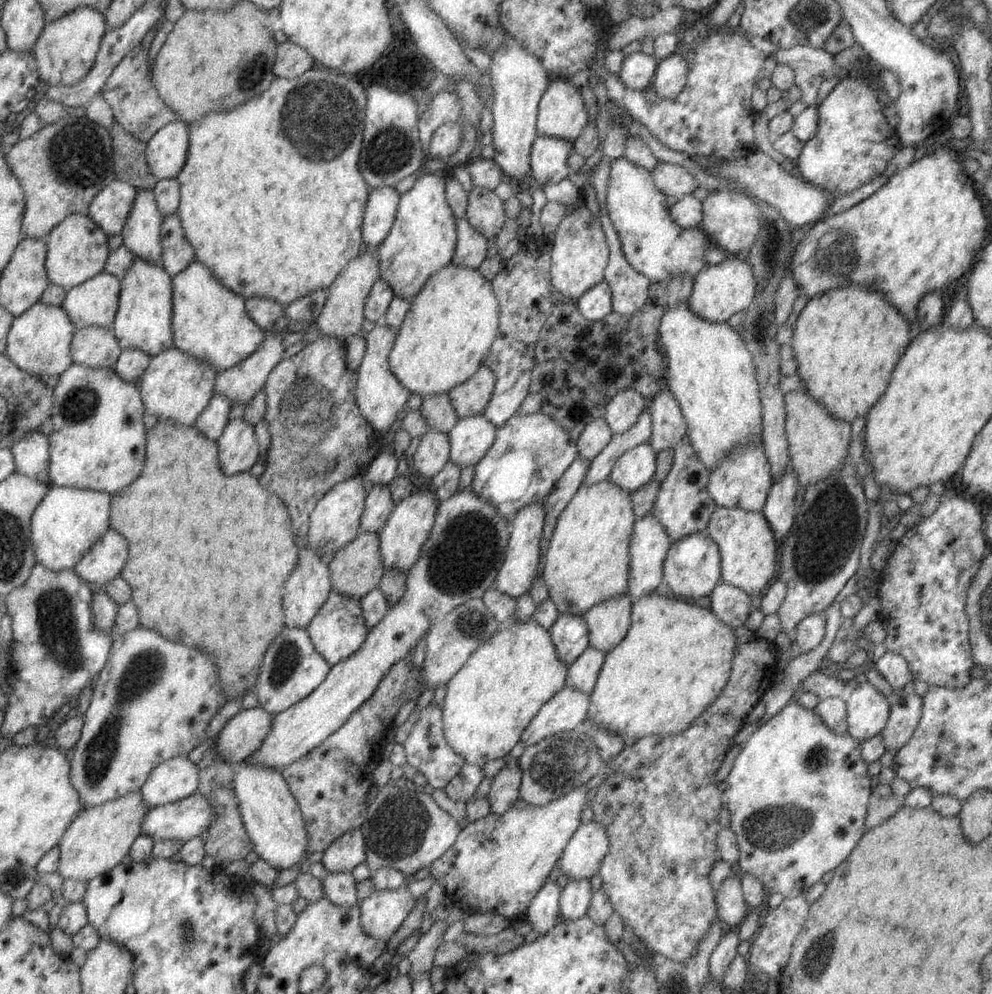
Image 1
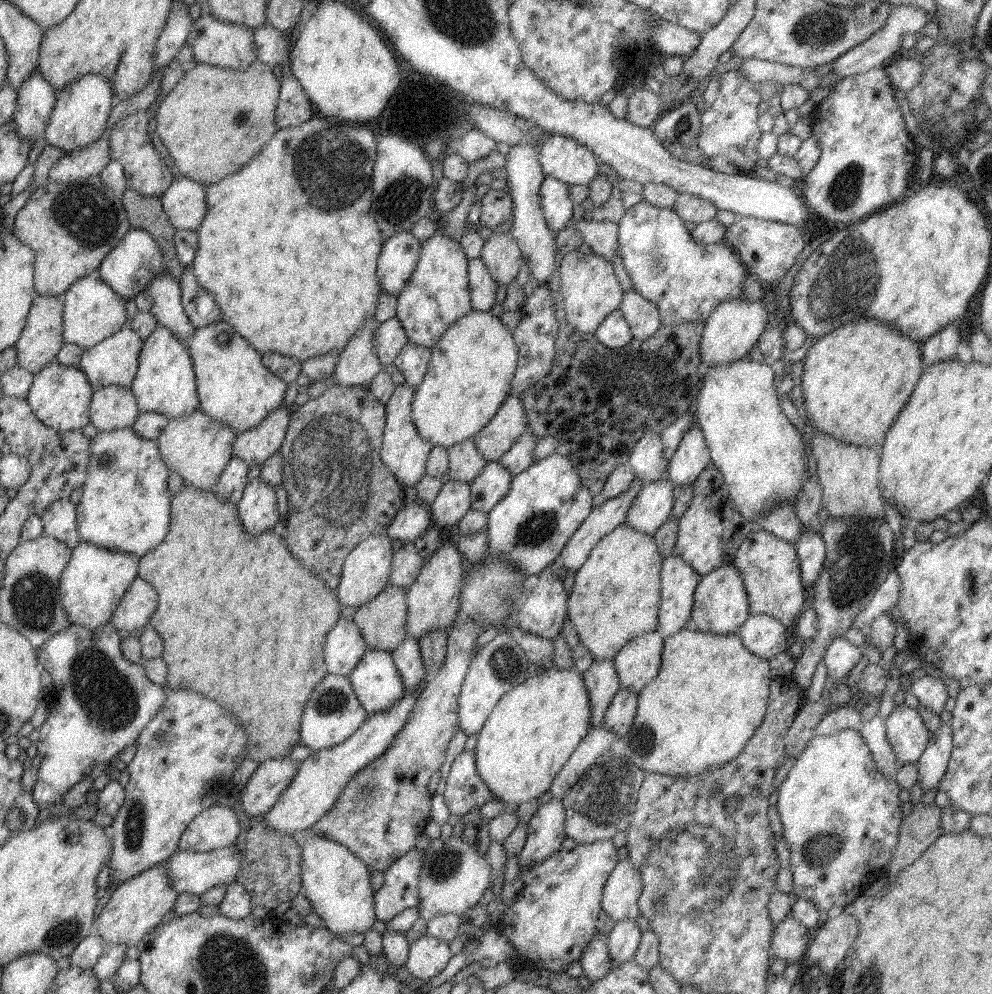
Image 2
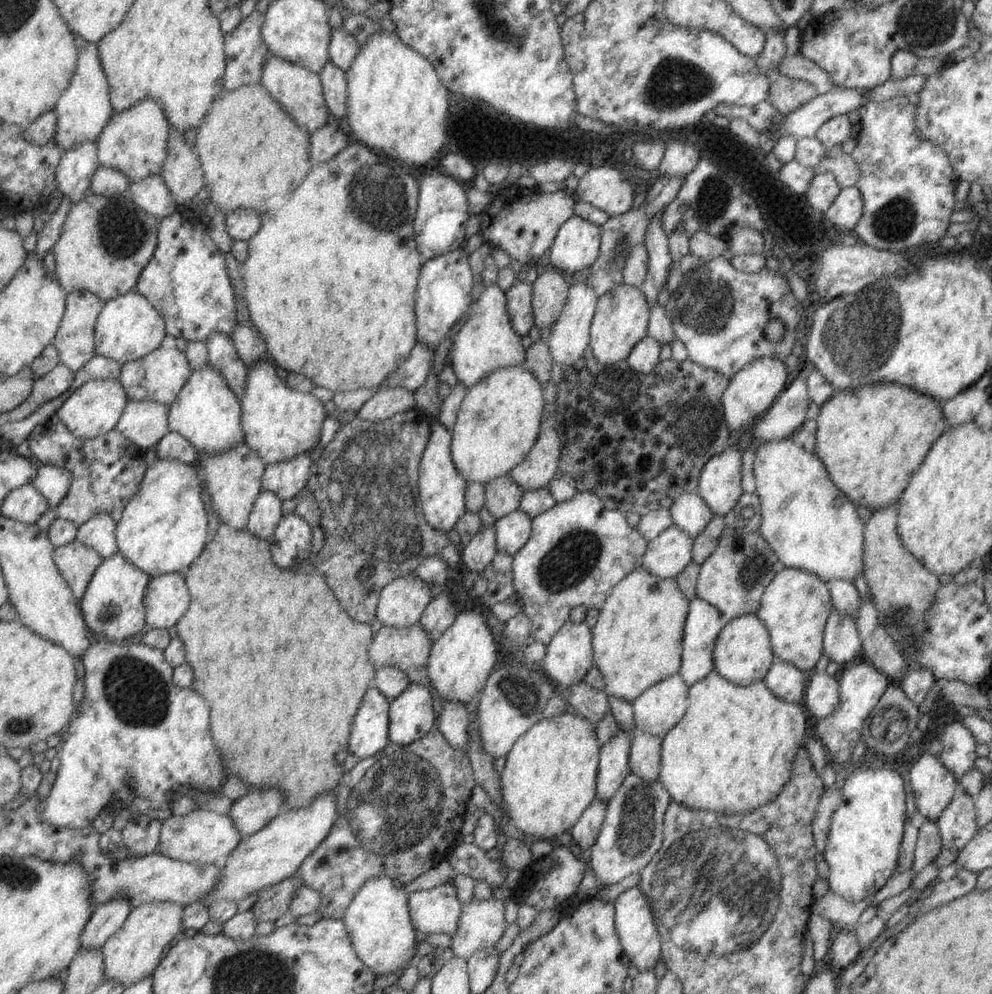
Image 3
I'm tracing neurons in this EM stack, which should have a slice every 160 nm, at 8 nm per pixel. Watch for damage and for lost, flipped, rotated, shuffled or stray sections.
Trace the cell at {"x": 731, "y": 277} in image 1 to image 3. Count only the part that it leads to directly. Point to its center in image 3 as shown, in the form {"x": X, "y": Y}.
{"x": 748, "y": 394}

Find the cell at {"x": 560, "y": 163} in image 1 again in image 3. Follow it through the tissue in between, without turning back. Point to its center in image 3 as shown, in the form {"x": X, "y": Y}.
{"x": 577, "y": 245}

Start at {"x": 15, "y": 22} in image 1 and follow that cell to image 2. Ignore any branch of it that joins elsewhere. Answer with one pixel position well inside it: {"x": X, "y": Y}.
{"x": 37, "y": 98}

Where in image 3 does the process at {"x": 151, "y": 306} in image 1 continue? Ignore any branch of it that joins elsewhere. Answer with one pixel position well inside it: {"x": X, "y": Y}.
{"x": 205, "y": 413}

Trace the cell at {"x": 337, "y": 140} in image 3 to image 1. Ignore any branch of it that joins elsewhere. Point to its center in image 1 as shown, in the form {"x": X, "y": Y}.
{"x": 290, "y": 60}

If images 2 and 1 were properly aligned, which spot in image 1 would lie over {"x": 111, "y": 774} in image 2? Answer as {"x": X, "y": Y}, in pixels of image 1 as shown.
{"x": 74, "y": 722}

